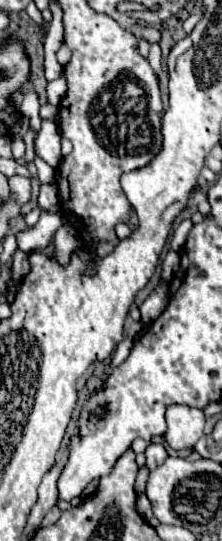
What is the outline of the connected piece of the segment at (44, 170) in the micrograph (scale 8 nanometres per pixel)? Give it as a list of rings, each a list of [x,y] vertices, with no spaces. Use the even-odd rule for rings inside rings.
[[[34,156],[34,164],[38,168],[38,178],[42,184],[52,184],[54,182],[54,168],[50,168],[40,156]]]

